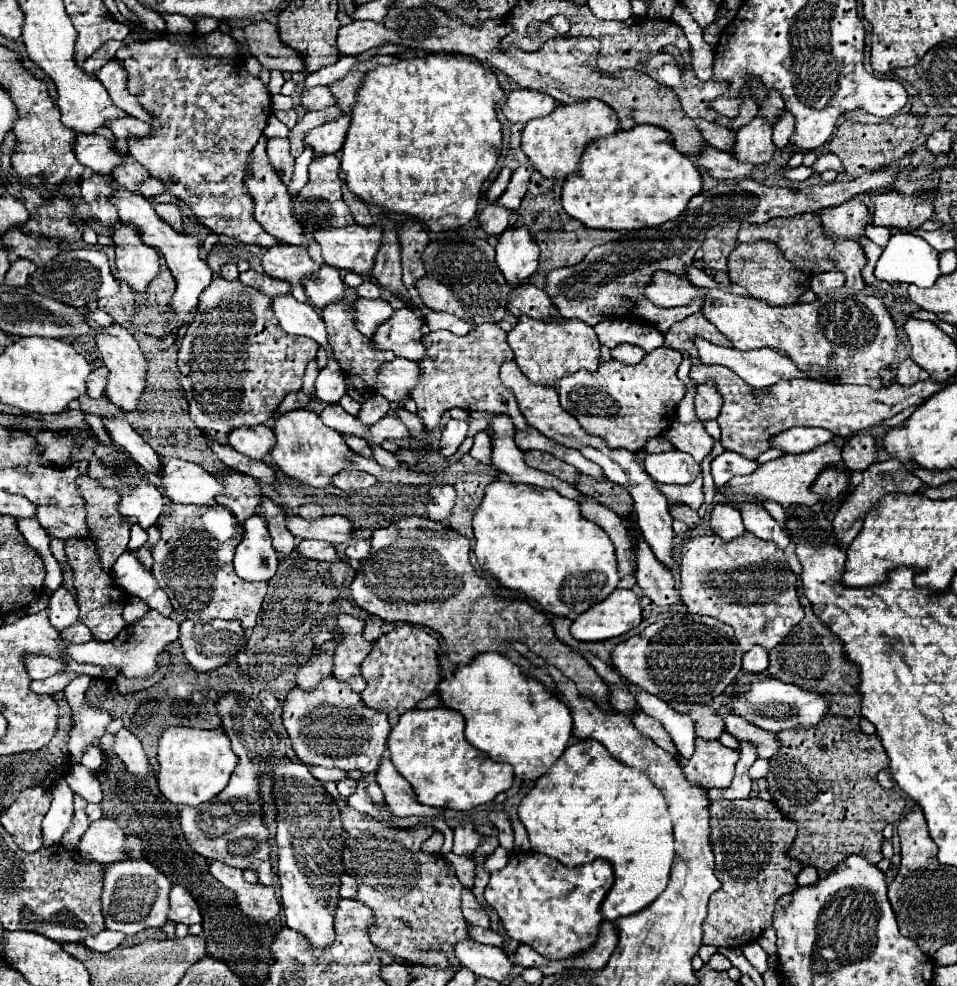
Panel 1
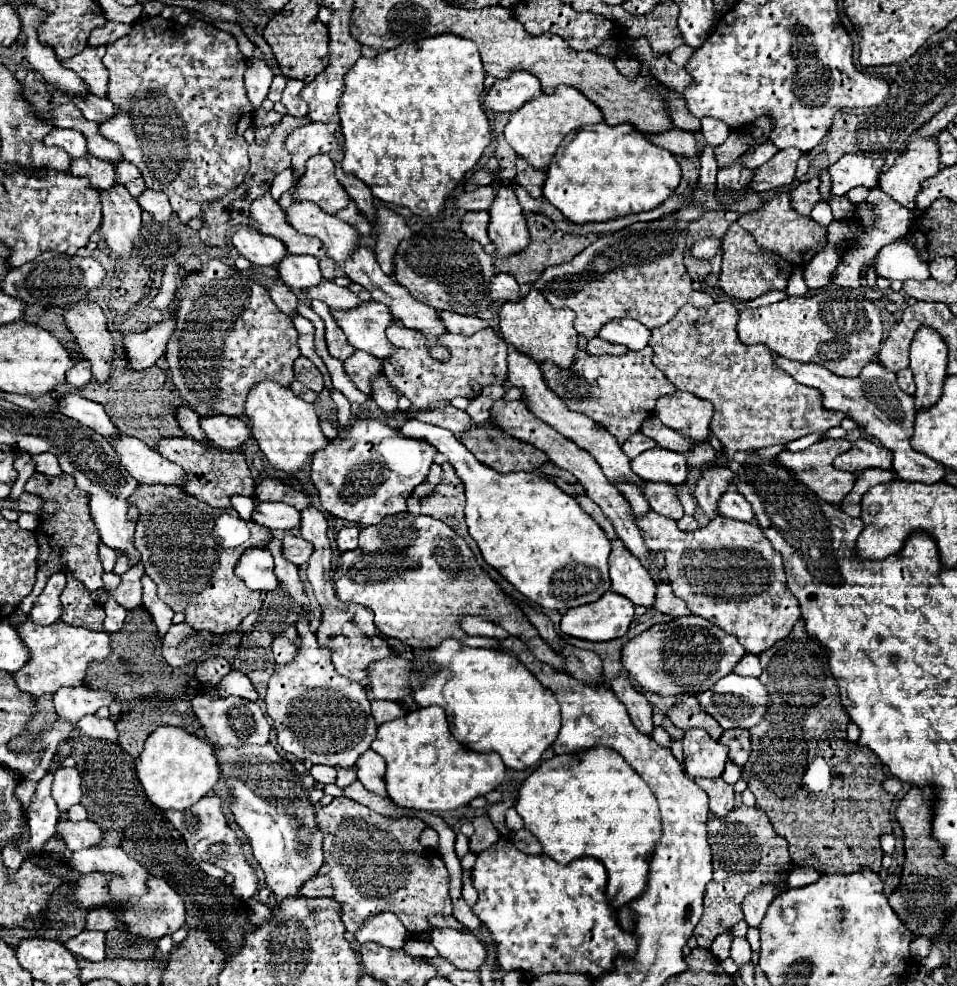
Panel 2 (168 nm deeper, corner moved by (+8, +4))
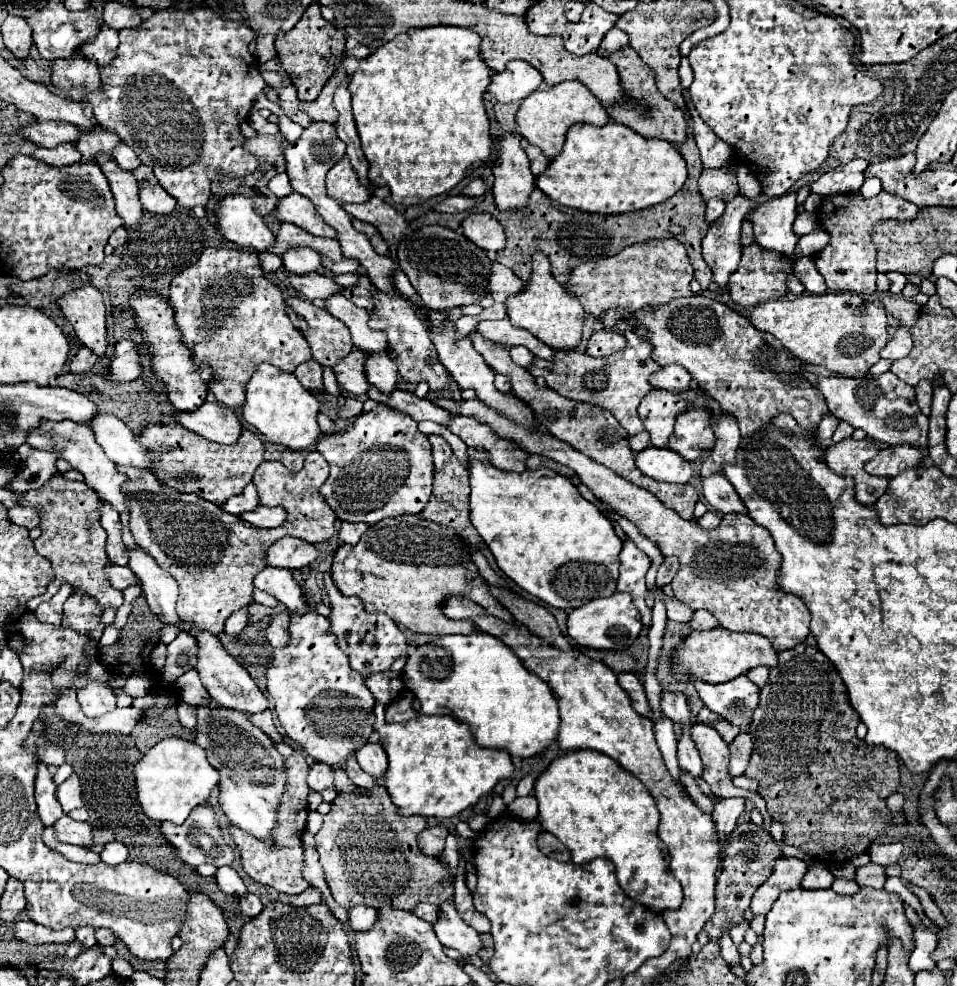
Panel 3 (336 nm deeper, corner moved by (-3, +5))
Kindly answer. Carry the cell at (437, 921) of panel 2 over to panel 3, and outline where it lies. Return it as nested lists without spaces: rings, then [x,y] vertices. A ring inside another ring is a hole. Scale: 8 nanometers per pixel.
[[[418,904],[418,906],[414,908],[414,914],[420,916],[422,920],[434,924],[434,922],[438,920],[438,916],[440,916],[440,908],[434,906],[434,904]]]

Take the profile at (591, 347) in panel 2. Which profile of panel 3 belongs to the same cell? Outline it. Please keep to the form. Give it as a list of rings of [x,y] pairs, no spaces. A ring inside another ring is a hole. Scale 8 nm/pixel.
[[[598,330],[588,340],[586,354],[590,354],[590,356],[610,356],[612,352],[618,352],[624,346],[626,346],[626,338],[622,334],[608,332],[608,330]]]

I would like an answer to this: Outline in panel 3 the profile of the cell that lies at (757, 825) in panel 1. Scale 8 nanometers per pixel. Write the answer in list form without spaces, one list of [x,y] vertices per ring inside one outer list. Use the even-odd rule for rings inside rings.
[[[742,822],[736,824],[732,830],[732,836],[728,836],[724,844],[724,858],[722,858],[722,870],[718,874],[716,882],[716,912],[706,922],[704,930],[708,932],[712,942],[720,942],[722,934],[730,930],[736,924],[744,922],[744,912],[750,908],[750,898],[756,892],[760,884],[768,880],[768,876],[774,870],[774,864],[778,858],[782,858],[782,846],[758,824],[754,822]]]

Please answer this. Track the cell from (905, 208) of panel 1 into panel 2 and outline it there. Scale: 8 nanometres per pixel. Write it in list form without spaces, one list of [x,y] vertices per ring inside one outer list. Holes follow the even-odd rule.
[[[915,137],[895,159],[895,163],[881,175],[879,189],[901,203],[905,209],[915,209],[915,197],[921,181],[939,171],[937,137]]]

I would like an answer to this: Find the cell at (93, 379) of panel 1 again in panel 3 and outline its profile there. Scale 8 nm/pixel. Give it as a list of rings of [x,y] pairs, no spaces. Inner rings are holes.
[[[80,348],[78,354],[70,360],[70,370],[76,372],[76,374],[82,374],[82,372],[90,372],[94,368],[94,364],[98,362],[98,358],[94,356],[92,350],[88,348]]]

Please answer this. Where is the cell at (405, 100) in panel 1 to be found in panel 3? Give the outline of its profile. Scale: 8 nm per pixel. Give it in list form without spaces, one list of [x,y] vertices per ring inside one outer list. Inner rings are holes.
[[[432,26],[432,28],[422,28],[422,30],[410,30],[410,34],[398,34],[394,40],[382,44],[374,54],[370,54],[368,58],[360,60],[358,70],[352,74],[348,90],[352,94],[352,112],[354,112],[354,120],[356,120],[356,128],[362,140],[362,150],[364,156],[370,164],[368,170],[368,180],[374,186],[388,186],[392,192],[392,200],[398,204],[420,204],[424,200],[436,198],[440,194],[450,192],[462,178],[470,176],[476,168],[480,168],[490,152],[492,152],[492,136],[490,136],[490,120],[486,116],[486,108],[484,108],[484,92],[490,84],[490,68],[486,66],[484,58],[480,56],[480,34],[468,30],[468,28],[460,28],[460,26]]]

